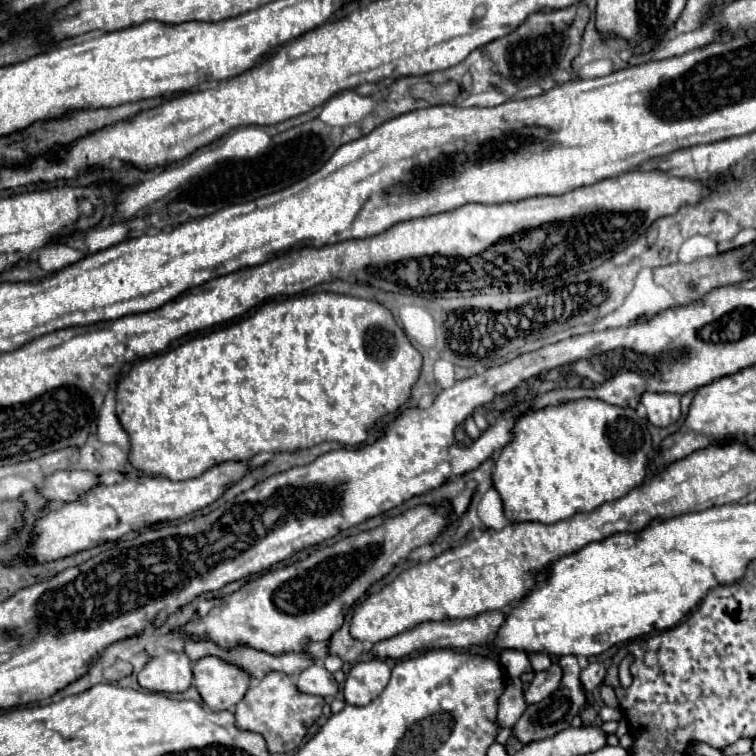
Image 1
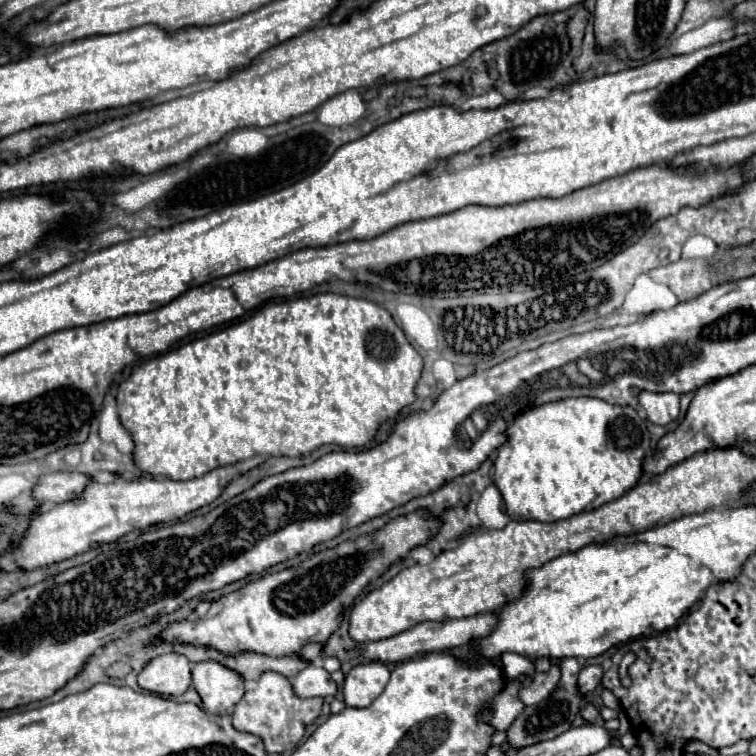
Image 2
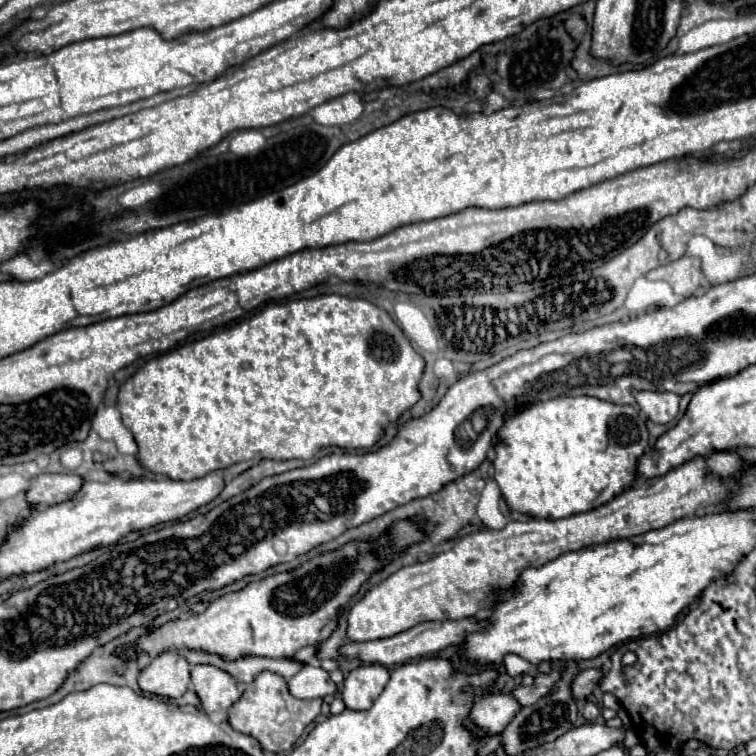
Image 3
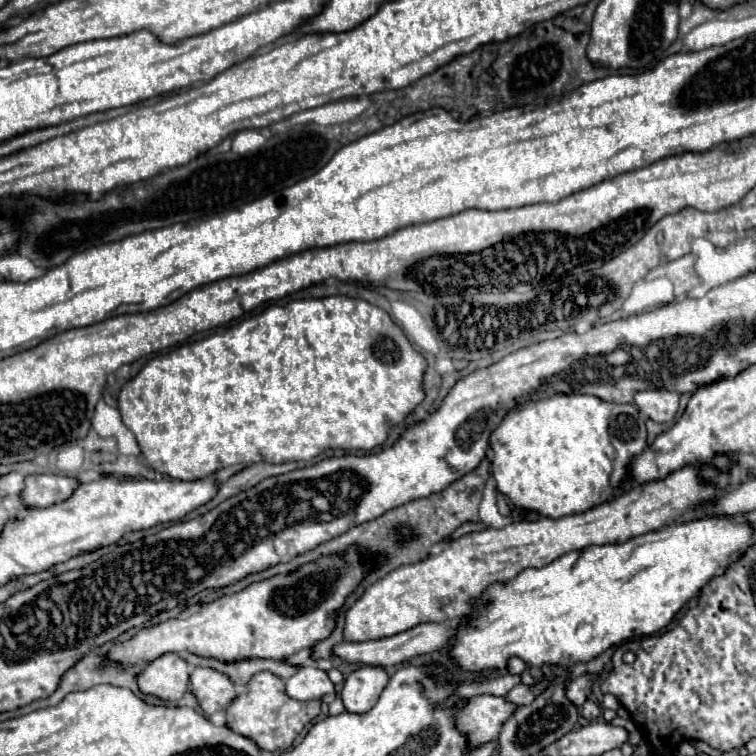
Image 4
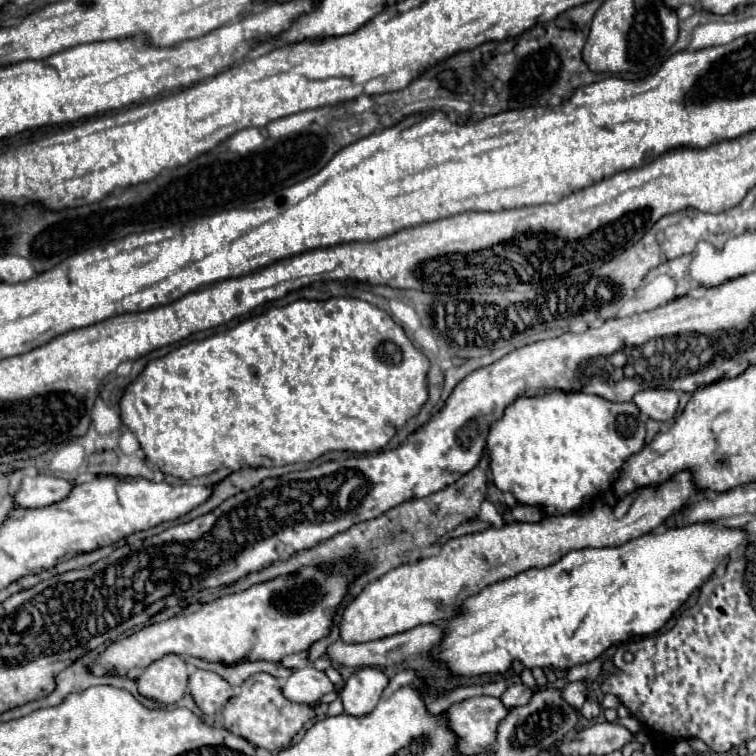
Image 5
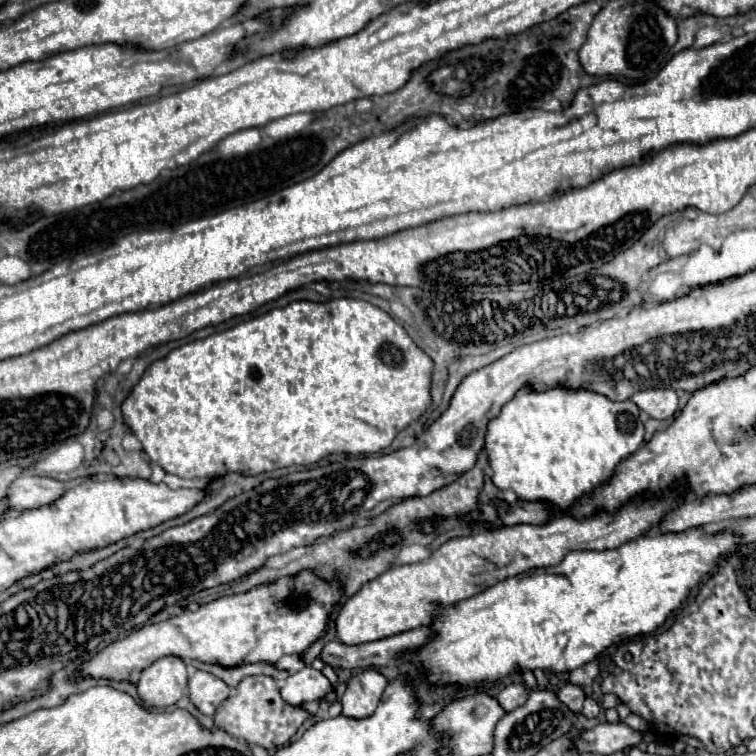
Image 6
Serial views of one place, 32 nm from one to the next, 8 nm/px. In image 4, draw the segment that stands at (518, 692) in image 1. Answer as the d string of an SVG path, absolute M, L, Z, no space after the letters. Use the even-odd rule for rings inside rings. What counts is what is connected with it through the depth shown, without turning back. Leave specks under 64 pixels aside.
M474 696L456 714L458 730L468 736L472 748L496 740L502 724L514 714L518 706L504 696Z

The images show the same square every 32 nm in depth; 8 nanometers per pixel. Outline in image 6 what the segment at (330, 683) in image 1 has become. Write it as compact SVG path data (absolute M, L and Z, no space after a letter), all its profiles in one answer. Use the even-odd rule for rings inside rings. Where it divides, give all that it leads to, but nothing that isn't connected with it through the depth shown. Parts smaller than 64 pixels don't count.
M306 666L300 672L290 674L286 678L286 682L280 688L280 694L288 704L298 706L298 704L304 704L304 702L322 700L332 690L334 688L332 688L330 680L320 670L314 670L312 666Z

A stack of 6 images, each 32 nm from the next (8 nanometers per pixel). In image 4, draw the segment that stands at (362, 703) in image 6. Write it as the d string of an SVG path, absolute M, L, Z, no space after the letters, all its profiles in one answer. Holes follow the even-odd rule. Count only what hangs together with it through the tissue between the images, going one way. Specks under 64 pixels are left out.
M360 666L346 678L344 690L340 694L346 710L356 714L368 712L376 704L386 684L388 674L382 666Z

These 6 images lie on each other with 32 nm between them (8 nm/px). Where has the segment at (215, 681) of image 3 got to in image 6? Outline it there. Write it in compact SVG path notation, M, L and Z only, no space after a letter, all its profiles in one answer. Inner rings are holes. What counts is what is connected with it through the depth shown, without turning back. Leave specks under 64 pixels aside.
M198 670L188 680L188 696L202 714L212 716L230 696L230 686L218 676Z

